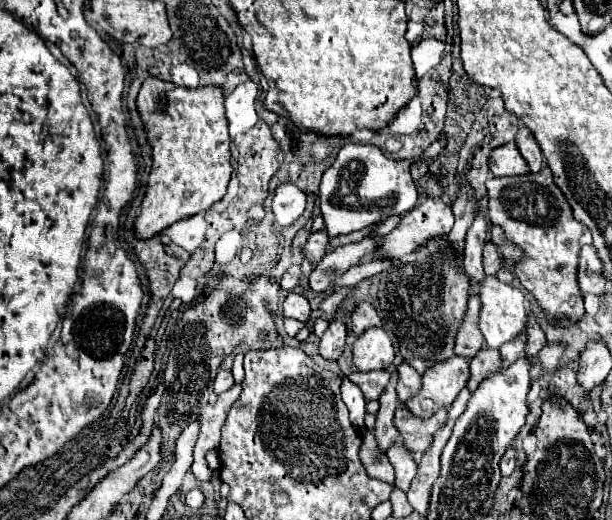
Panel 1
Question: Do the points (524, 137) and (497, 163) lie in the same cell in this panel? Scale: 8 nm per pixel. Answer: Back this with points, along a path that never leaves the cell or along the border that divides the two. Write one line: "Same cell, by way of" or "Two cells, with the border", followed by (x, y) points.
Two cells, with the border (514, 141), (517, 143), (519, 152), (521, 152), (521, 156), (526, 160), (526, 165), (529, 165), (530, 171)

